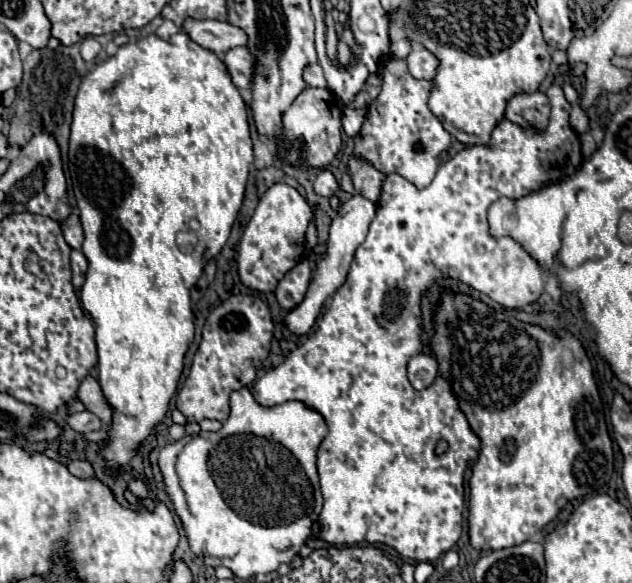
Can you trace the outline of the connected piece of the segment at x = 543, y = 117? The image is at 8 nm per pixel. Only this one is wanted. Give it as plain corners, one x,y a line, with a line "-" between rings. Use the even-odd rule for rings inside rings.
533,92
533,94
517,94
509,100
507,120
523,126
523,128
533,128
535,132
545,132
545,126
549,124
549,102
543,92

